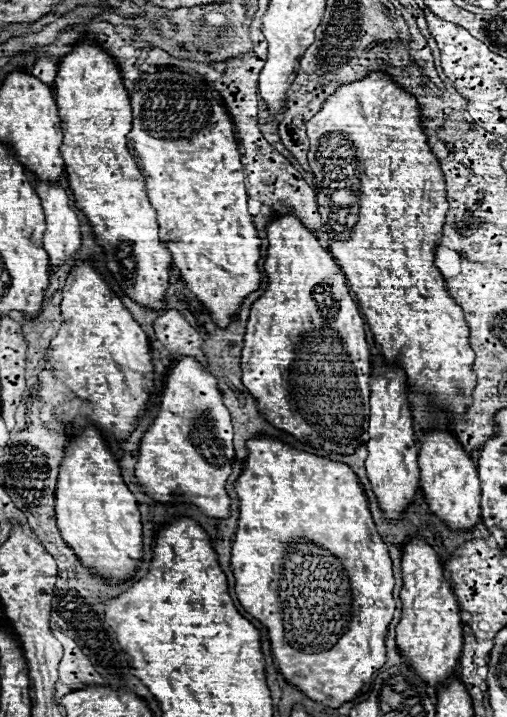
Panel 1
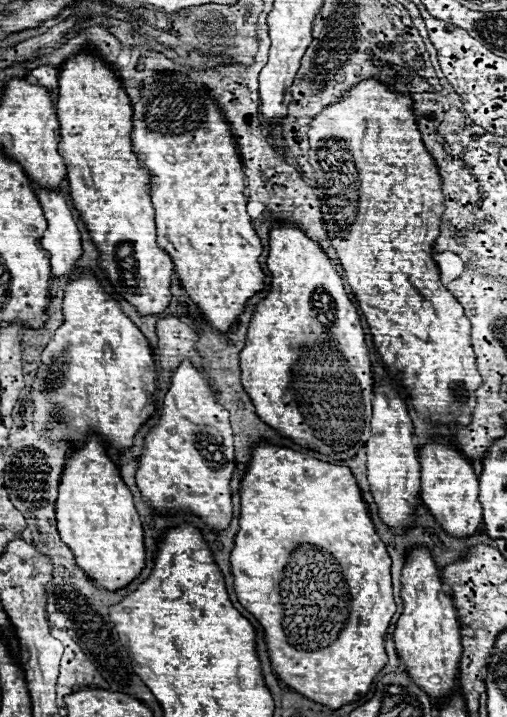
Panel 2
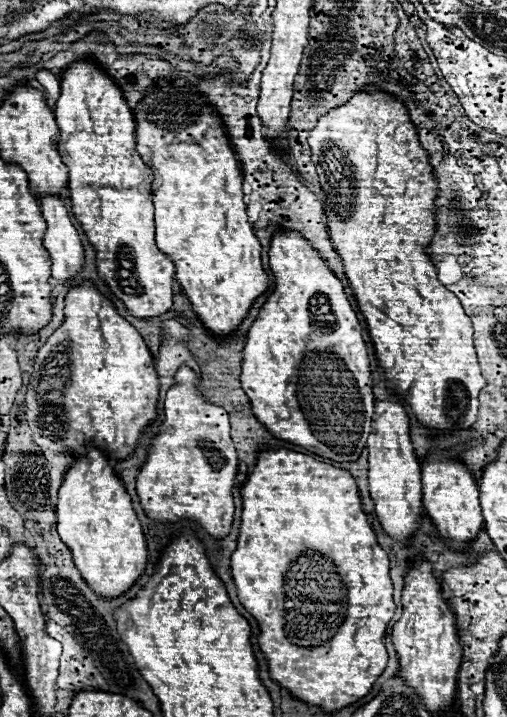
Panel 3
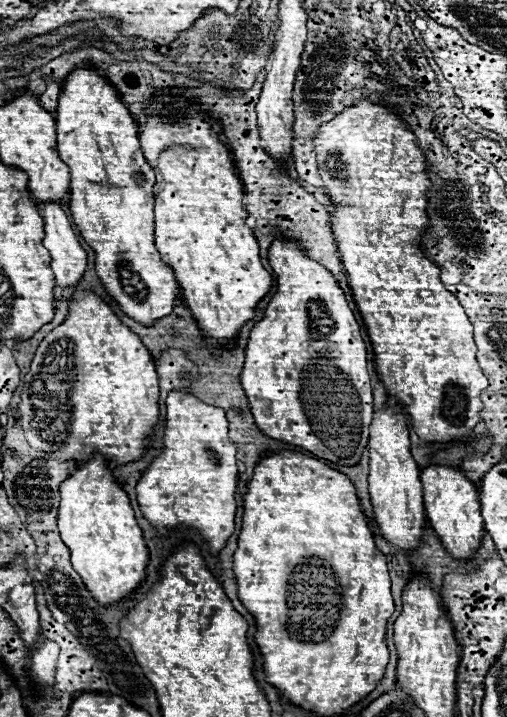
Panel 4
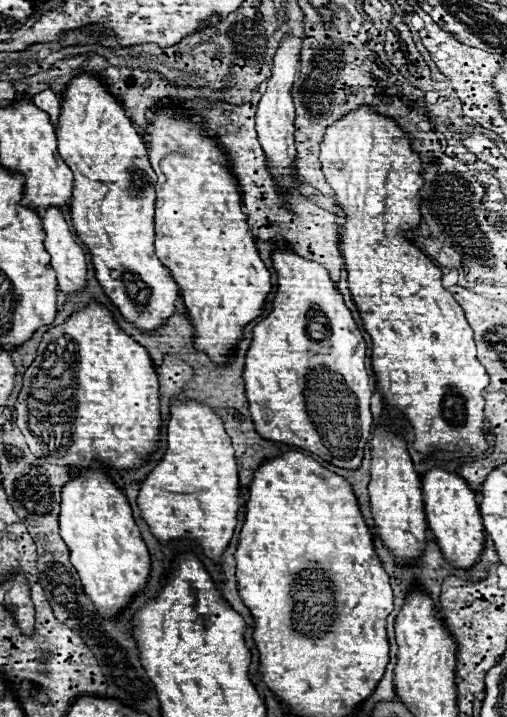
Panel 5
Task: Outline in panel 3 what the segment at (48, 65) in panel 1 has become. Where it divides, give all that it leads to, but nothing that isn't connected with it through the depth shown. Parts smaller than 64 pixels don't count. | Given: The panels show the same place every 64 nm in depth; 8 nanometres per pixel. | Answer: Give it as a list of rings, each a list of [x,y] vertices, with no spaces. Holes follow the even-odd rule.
[[[38,70],[36,80],[46,88],[46,102],[52,108],[60,96],[60,78],[50,70]]]

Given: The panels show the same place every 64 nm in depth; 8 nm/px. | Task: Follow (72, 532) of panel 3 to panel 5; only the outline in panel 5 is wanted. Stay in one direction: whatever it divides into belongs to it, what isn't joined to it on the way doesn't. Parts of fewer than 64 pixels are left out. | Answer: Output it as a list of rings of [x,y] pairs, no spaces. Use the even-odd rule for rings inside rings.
[[[94,462],[92,468],[64,484],[60,506],[60,536],[70,548],[70,562],[78,570],[84,592],[102,616],[116,616],[146,588],[150,576],[150,554],[126,496],[114,486],[102,464]]]

